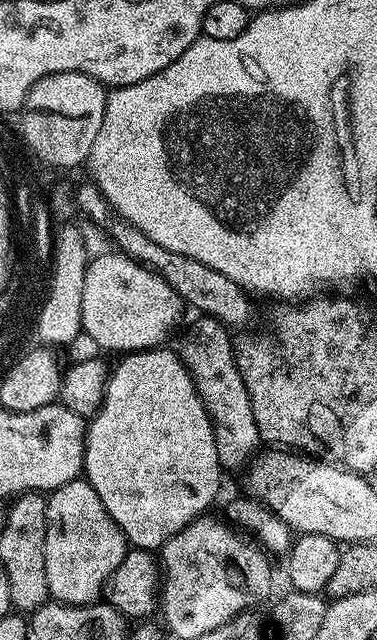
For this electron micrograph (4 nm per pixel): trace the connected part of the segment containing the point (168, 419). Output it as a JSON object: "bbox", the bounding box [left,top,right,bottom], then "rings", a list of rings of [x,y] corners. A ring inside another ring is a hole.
{"bbox":[83,347,223,551],"rings":[[[169,347],[142,349],[124,354],[118,361],[121,362],[117,366],[115,364],[112,366],[109,382],[105,384],[105,400],[101,402],[101,408],[93,414],[87,425],[83,477],[84,480],[88,481],[89,486],[97,492],[99,499],[103,499],[103,507],[107,507],[111,519],[115,519],[115,523],[123,531],[126,542],[138,549],[157,551],[179,531],[186,529],[191,522],[196,521],[198,517],[208,510],[205,508],[216,499],[217,492],[221,489],[223,466],[215,447],[215,435],[213,434],[211,419],[199,399],[197,389],[193,386],[193,380],[189,372],[183,367],[180,359],[177,358],[176,352]]]}

